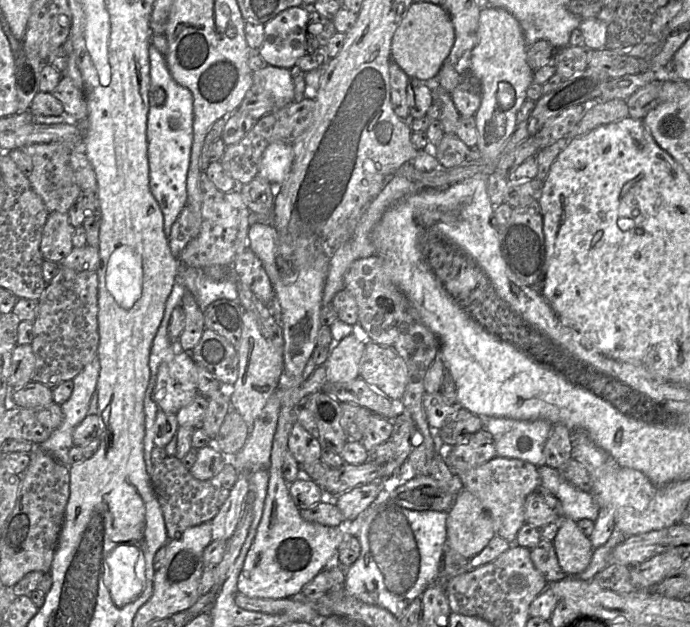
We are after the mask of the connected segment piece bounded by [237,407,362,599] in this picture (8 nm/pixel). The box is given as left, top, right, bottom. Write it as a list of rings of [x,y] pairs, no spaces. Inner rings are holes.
[[[281,407],[268,468],[269,483],[262,518],[238,577],[238,592],[251,598],[282,599],[301,593],[302,588],[322,570],[331,563],[339,563],[339,545],[346,536],[357,537],[362,523],[362,513],[355,520],[345,520],[343,525],[337,527],[308,522],[301,517],[300,509],[290,495],[290,484],[284,479],[282,467],[298,410]]]

